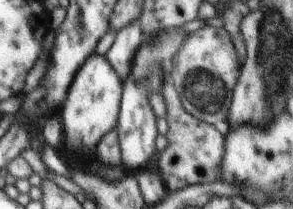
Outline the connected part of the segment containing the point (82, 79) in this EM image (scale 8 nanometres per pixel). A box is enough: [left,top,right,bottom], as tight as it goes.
[60,54,122,163]

